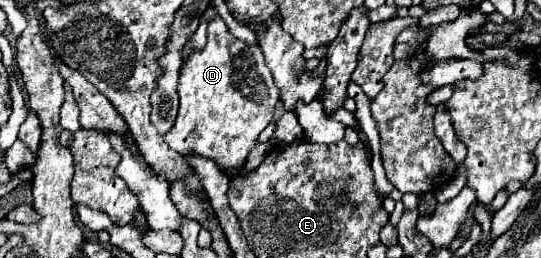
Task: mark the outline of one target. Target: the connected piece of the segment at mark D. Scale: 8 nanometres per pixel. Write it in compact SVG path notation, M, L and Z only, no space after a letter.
M215 16L207 28L207 44L201 50L193 50L179 74L179 114L171 130L165 134L165 142L177 150L181 156L199 154L217 162L217 166L233 166L239 168L251 148L257 144L257 136L269 126L273 120L275 104L277 104L277 86L269 68L265 66L265 58L257 44L247 44L235 38L221 16Z

